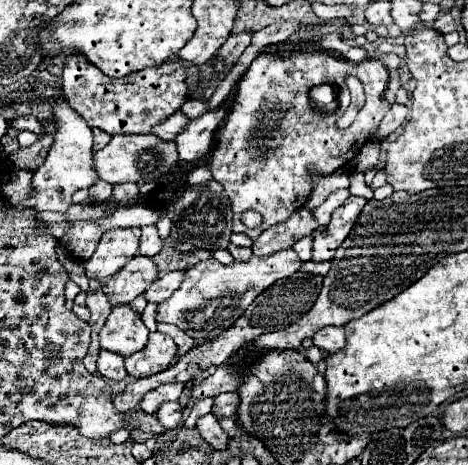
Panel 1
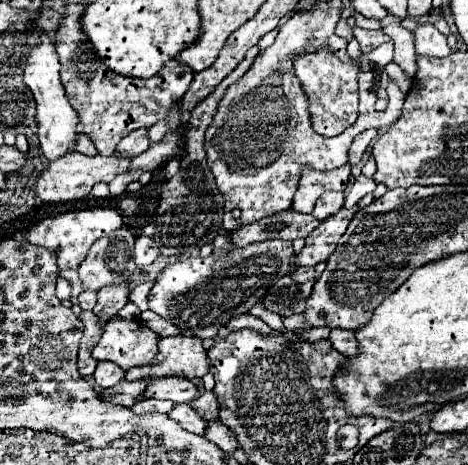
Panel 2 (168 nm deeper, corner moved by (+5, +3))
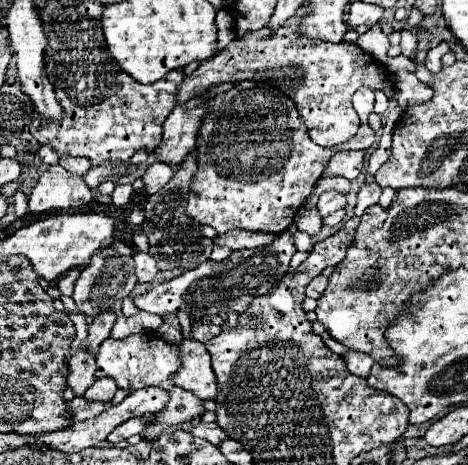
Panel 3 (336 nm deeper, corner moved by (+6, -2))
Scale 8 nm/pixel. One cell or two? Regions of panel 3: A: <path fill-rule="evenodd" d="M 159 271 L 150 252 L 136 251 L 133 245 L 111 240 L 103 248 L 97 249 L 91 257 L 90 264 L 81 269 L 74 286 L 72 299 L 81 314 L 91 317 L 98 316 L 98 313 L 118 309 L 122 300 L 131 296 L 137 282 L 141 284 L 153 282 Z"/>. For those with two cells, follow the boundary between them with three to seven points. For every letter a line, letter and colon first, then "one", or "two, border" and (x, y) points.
A: two, border (136, 251), (132, 257), (138, 281)

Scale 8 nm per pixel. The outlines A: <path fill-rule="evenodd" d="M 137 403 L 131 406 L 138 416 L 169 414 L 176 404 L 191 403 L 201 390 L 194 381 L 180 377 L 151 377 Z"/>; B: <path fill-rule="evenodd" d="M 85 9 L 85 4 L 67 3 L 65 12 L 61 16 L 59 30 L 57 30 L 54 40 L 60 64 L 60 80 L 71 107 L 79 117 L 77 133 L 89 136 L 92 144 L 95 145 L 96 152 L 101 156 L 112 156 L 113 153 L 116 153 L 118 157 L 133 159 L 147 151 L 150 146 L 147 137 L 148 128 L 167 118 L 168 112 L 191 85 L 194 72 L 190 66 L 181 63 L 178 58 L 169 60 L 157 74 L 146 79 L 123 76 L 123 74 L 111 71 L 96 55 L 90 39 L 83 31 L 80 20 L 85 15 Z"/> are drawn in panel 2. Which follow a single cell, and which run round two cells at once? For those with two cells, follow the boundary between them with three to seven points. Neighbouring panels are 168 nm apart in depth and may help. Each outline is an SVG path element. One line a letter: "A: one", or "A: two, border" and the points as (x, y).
A: two, border (138, 400), (143, 398), (167, 399), (175, 404)
B: two, border (147, 129), (138, 127), (125, 135), (114, 147), (114, 152)

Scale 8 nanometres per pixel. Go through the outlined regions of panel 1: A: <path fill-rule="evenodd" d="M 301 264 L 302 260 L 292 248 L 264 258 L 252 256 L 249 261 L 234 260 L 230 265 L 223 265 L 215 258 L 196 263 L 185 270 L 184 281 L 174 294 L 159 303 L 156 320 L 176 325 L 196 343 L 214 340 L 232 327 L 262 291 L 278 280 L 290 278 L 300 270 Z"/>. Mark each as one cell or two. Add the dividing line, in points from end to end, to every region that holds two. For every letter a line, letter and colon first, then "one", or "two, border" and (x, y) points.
A: one

